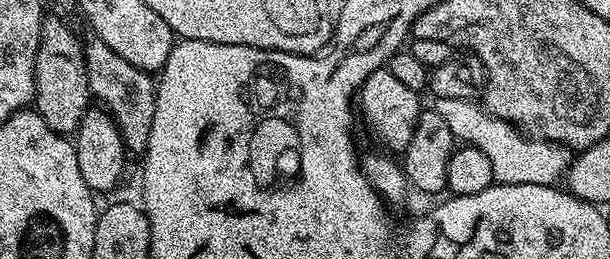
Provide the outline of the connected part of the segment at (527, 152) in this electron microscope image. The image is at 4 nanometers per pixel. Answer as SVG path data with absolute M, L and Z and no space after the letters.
M435 98L433 108L446 121L449 132L460 143L481 148L489 165L493 168L493 176L498 184L541 184L556 185L566 175L569 165L569 150L558 142L547 142L544 138L529 138L512 122L493 116L478 101L470 98L453 100L452 98Z

